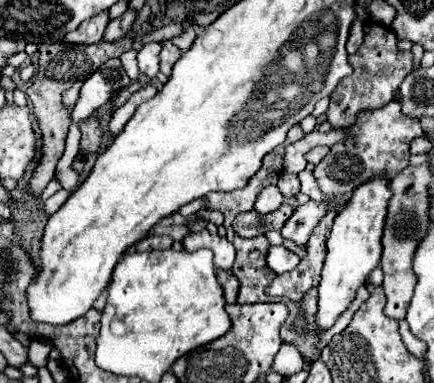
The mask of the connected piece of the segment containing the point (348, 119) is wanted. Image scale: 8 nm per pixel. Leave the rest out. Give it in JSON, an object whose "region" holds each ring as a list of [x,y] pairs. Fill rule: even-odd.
{"region":[[[369,20],[365,22],[365,40],[361,48],[353,56],[349,56],[349,64],[353,66],[353,74],[341,80],[341,84],[335,88],[325,114],[327,122],[333,128],[353,126],[359,112],[377,110],[391,102],[405,76],[413,70],[413,54],[401,52],[397,48],[397,36],[389,26]]]}

